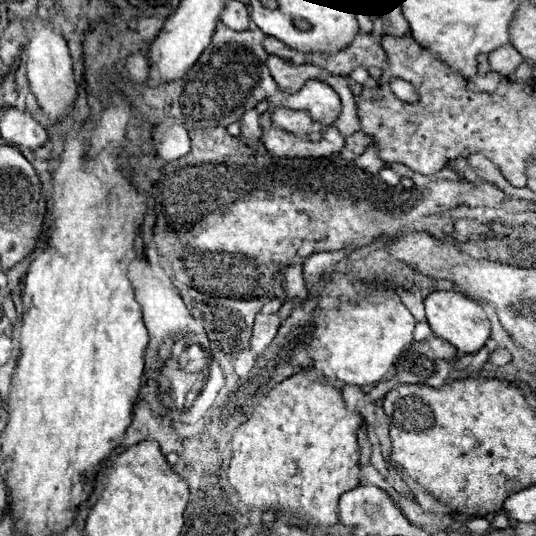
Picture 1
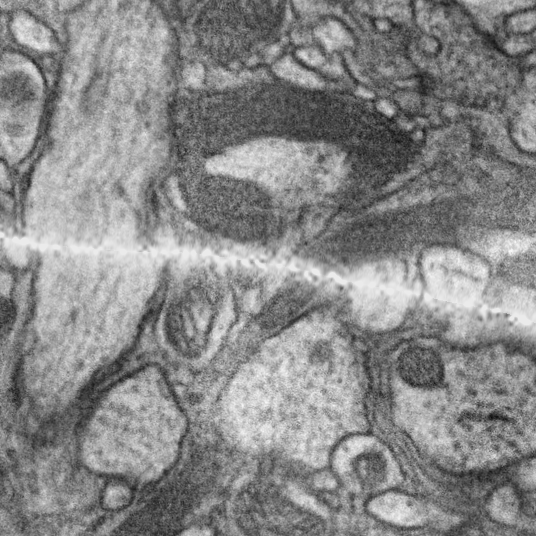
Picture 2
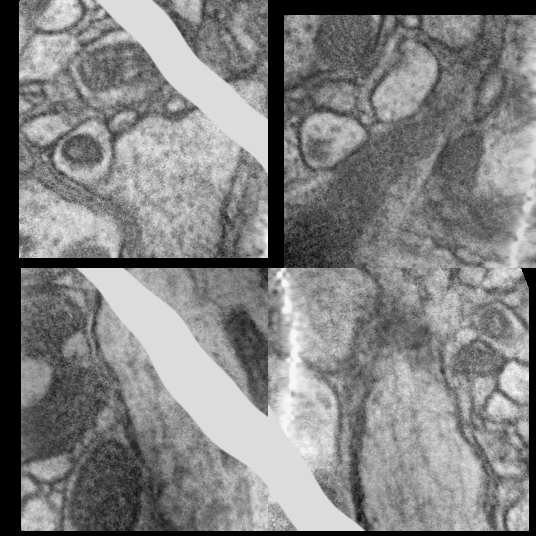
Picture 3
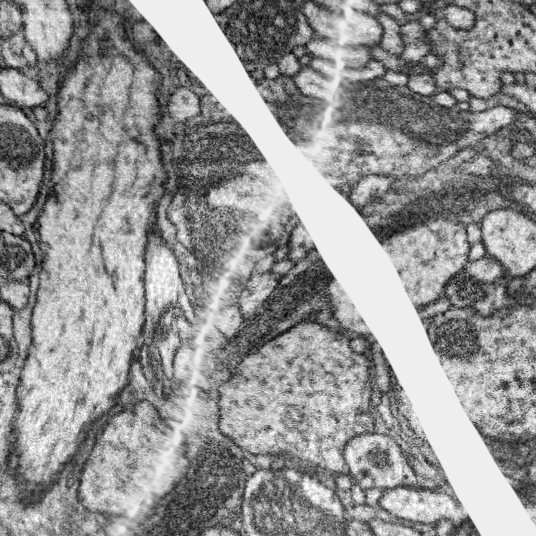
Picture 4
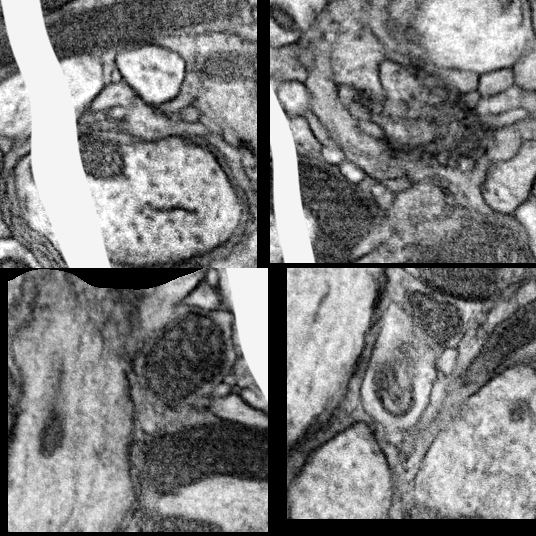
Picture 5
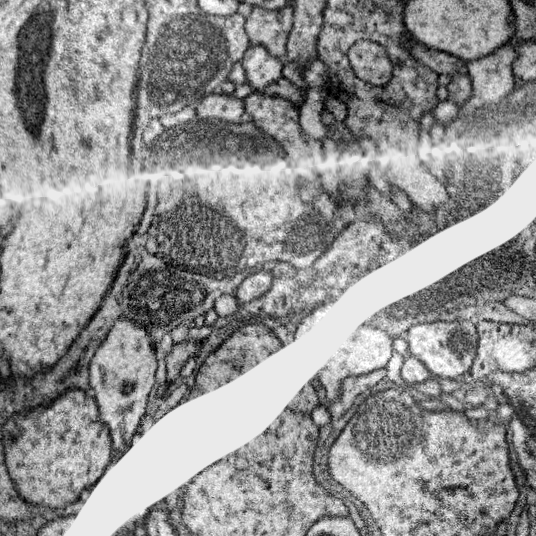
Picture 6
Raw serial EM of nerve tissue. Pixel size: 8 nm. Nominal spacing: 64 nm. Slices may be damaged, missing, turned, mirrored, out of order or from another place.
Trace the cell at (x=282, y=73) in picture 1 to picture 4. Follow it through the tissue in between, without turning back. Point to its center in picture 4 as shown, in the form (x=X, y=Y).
(x=329, y=25)

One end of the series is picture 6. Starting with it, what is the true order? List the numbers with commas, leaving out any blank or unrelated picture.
6, 3, 5, 2, 4, 1

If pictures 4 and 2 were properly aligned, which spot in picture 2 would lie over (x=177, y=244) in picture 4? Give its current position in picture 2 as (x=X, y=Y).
(x=174, y=209)

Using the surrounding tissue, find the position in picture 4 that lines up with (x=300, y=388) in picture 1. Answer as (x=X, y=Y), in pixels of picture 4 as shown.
(x=299, y=341)

